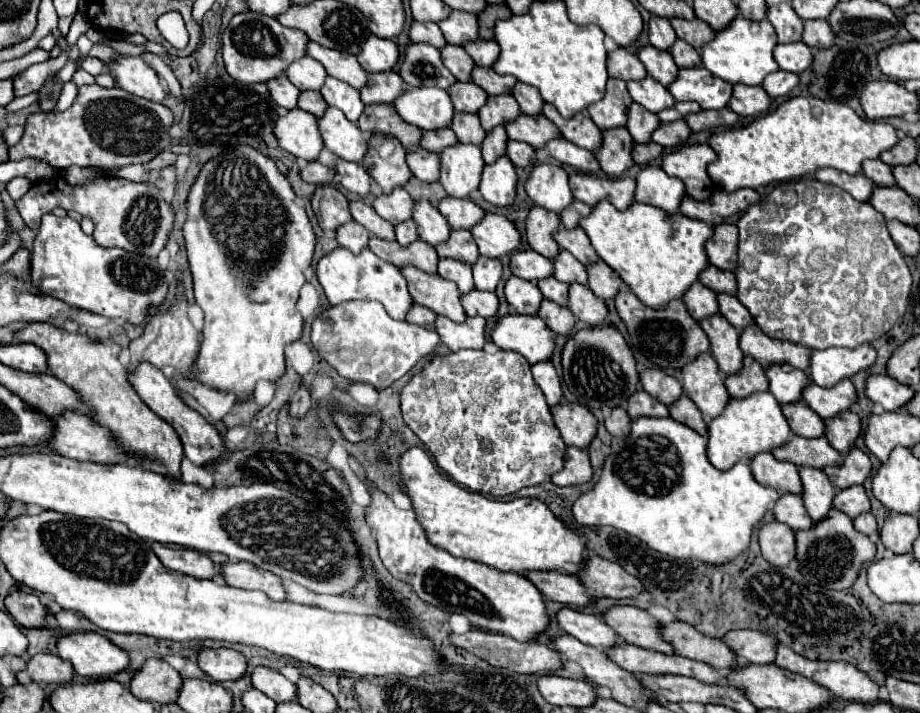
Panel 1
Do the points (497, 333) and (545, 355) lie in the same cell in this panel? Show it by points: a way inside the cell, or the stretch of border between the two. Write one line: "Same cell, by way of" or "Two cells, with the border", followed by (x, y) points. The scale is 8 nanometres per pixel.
Same cell, by way of (515, 330)

